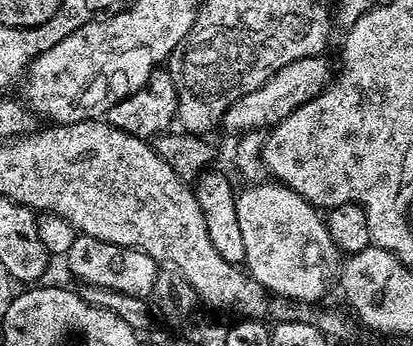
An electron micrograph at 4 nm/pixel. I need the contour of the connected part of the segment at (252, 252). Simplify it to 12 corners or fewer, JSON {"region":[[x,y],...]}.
{"region":[[277,181],[238,195],[245,270],[318,303],[340,252],[319,208]]}

